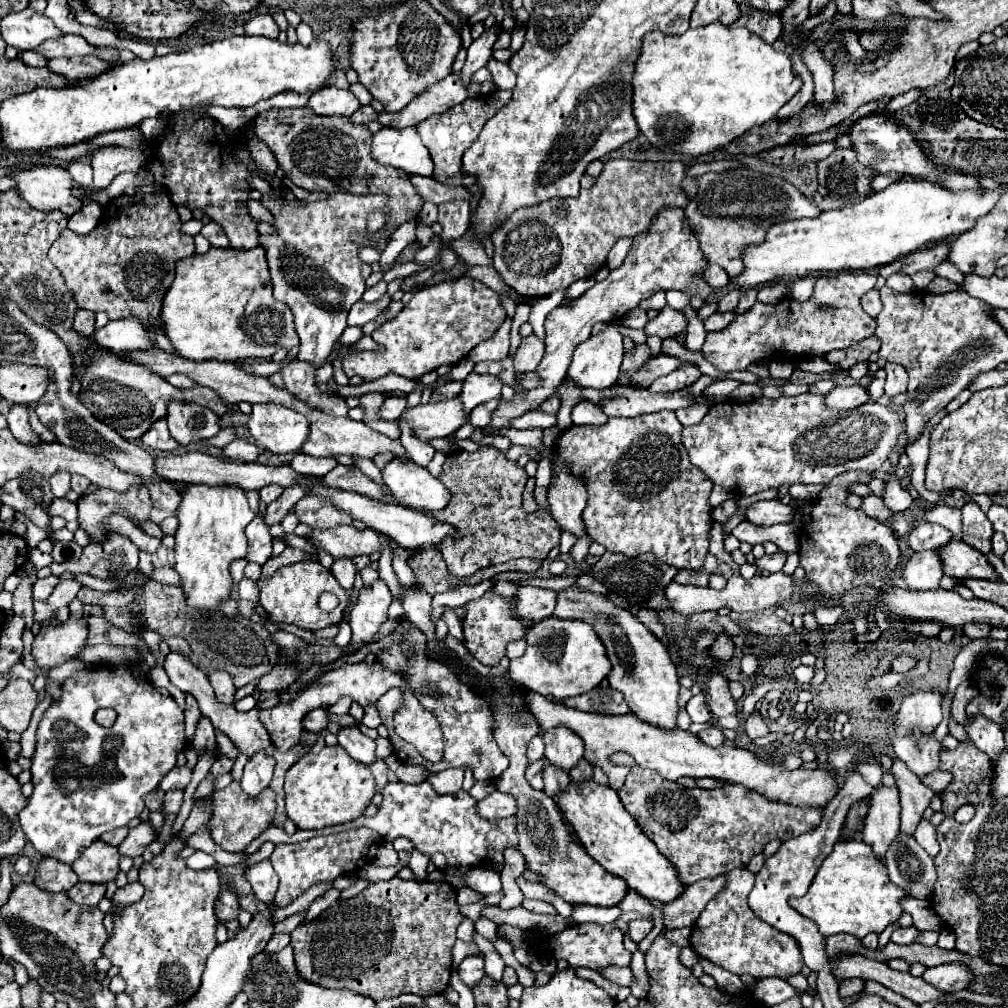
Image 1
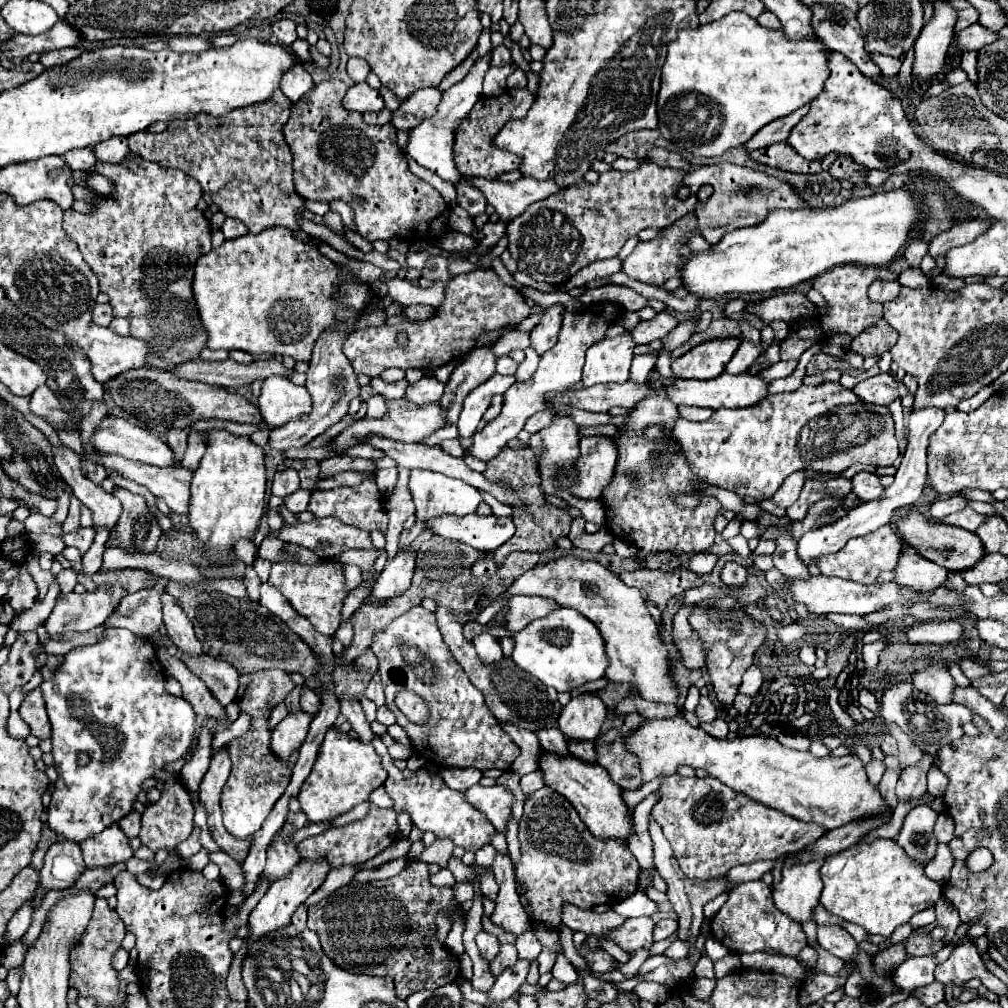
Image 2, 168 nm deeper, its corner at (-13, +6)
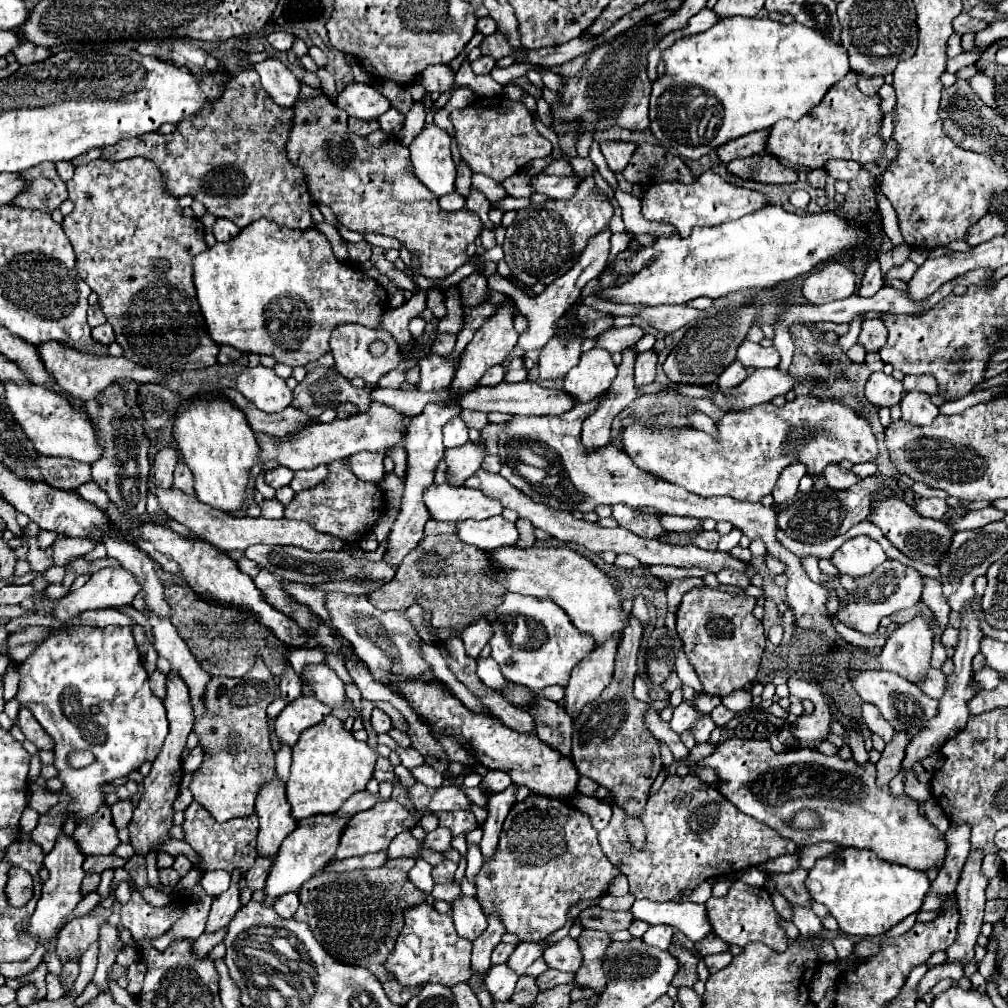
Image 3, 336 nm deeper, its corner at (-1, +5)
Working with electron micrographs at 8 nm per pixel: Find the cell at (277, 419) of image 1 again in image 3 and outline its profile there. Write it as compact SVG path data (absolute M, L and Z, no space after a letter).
M261 364L245 368L237 376L237 390L241 390L241 394L263 412L281 412L293 398L285 380L279 378L273 368L265 368Z

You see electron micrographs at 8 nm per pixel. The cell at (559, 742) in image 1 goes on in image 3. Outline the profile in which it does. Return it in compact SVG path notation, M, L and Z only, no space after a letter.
M617 636L617 640L607 640L607 644L595 646L591 656L573 668L569 686L565 688L565 710L573 718L613 680L613 662L619 640L621 636Z

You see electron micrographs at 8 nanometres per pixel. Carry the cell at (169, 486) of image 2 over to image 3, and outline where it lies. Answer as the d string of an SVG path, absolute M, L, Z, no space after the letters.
M153 486L155 496L159 498L159 506L161 510L175 518L179 524L183 524L189 532L193 532L197 538L207 540L209 544L217 546L223 552L231 552L231 550L241 550L245 552L249 546L253 544L271 544L271 546L299 546L305 548L309 552L325 552L325 550L341 550L345 546L343 540L337 540L335 536L329 534L321 534L317 532L311 524L305 524L301 520L267 520L267 518L249 518L249 516L229 516L225 512L217 512L215 508L209 508L209 504L201 504L199 500L185 496L181 490L177 488L169 488L163 490L159 486Z

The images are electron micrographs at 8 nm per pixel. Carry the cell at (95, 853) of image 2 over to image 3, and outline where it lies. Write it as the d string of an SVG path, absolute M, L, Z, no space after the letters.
M101 804L99 812L89 816L89 820L81 820L77 824L73 838L77 840L83 854L111 854L117 844L117 830L113 826L111 808L107 804Z

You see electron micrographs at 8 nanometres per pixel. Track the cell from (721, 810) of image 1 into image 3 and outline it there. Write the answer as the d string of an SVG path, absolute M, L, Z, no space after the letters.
M677 774L667 776L663 786L655 794L649 796L641 818L643 818L643 826L645 826L645 844L641 850L633 848L633 844L625 832L625 812L617 806L613 808L613 818L611 818L609 826L599 832L599 844L605 852L605 856L609 858L609 862L613 866L619 868L621 874L625 874L629 878L629 886L631 886L629 892L635 898L647 898L647 900L655 900L655 902L675 900L677 896L681 896L683 890L691 890L709 878L737 874L749 866L757 866L761 862L779 858L783 854L797 852L797 846L793 844L793 840L785 840L785 838L777 836L777 832L771 830L769 826L739 812L725 796L721 796L719 790L713 790L707 784L701 784L701 780L697 780L697 776L693 776L693 774L687 774L683 778Z

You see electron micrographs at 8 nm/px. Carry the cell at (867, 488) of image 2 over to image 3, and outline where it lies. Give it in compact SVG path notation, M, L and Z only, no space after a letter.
M829 464L829 468L825 468L823 472L829 488L835 490L849 490L853 484L857 484L857 476L851 470L841 468L839 464Z

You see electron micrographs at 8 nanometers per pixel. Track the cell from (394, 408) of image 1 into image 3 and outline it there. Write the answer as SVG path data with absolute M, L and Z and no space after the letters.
M429 354L427 358L419 360L419 368L421 368L419 390L429 392L429 390L449 388L449 382L453 380L453 372L457 370L459 360L461 360L461 354L459 356Z

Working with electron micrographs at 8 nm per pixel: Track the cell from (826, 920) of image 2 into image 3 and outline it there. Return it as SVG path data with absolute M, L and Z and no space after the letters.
M797 868L787 874L769 874L769 880L775 884L775 890L781 892L791 904L809 908L811 896L805 888L805 878L807 878L807 870L803 868Z

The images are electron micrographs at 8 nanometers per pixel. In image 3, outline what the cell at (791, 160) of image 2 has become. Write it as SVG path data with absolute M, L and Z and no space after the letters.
M759 154L759 156L751 156L751 158L733 160L733 162L727 164L727 170L733 176L763 182L763 184L791 184L791 182L797 182L797 172L783 166L771 154Z

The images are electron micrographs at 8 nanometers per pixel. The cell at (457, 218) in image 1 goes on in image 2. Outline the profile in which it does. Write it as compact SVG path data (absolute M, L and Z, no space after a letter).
M459 183L459 185L457 185L457 203L459 203L465 211L469 211L473 217L475 217L477 213L483 213L483 211L485 211L485 205L487 205L487 201L485 201L485 197L481 195L481 191L477 191L475 187L471 187L469 183Z

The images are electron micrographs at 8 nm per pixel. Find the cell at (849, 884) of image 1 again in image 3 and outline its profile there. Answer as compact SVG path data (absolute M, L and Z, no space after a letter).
M845 848L817 860L815 868L809 870L805 886L811 898L825 904L827 910L837 918L841 932L869 938L885 934L909 914L919 912L931 882L927 874L883 862L871 850Z

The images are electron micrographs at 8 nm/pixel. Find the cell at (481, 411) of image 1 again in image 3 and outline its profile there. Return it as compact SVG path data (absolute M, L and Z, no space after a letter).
M461 412L461 418L465 420L467 428L475 428L475 430L481 430L489 422L485 412Z

